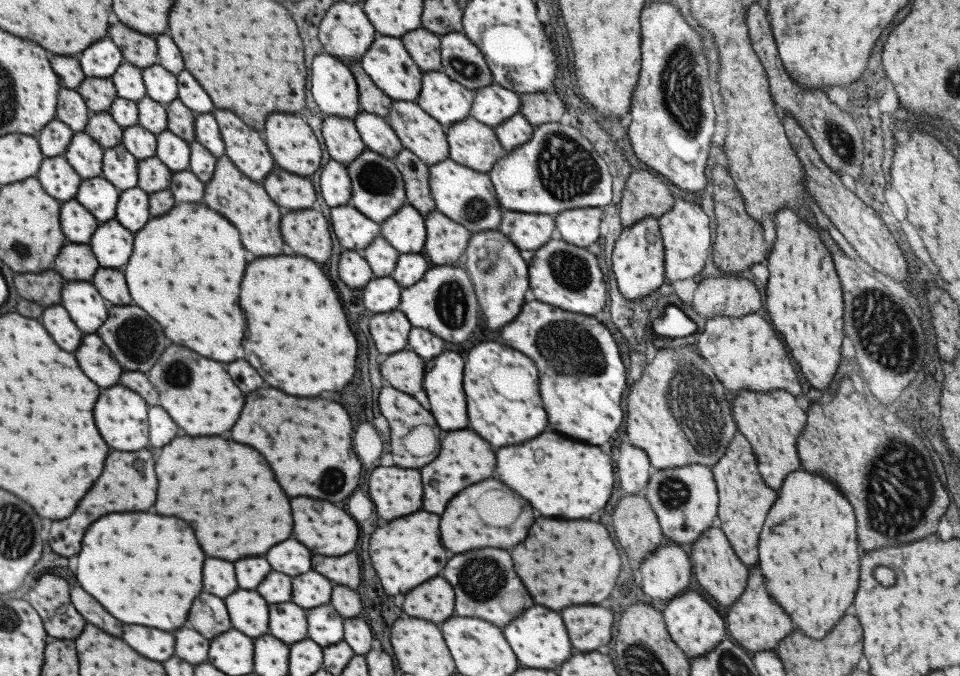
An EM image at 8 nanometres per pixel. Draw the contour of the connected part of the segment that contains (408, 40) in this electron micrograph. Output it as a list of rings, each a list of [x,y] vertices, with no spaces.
[[[415,28],[400,36],[403,46],[421,72],[440,70],[439,36],[425,28]]]

